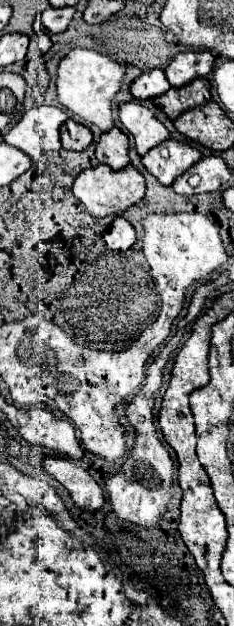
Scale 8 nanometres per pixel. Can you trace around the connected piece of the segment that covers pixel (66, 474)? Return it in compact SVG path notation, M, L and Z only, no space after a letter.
M44 458L44 468L70 492L78 508L88 512L96 512L98 508L102 508L102 488L80 464L66 458Z

